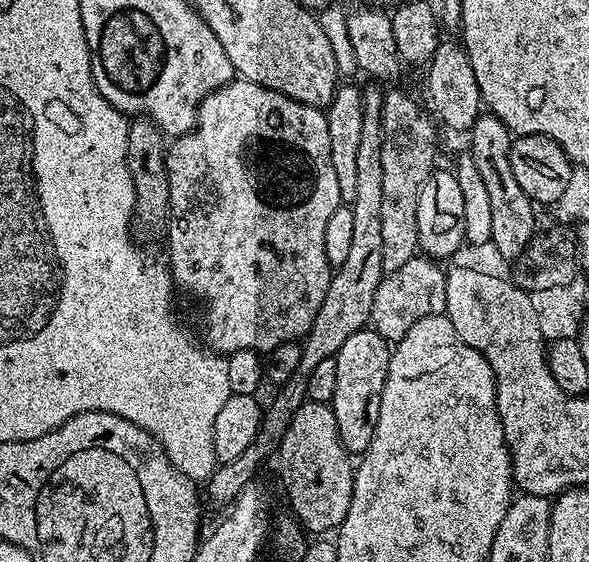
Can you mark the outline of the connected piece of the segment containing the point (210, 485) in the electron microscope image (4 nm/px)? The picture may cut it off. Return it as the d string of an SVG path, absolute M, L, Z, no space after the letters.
M364 86L362 88L363 116L361 117L361 142L357 144L357 193L349 201L349 206L353 209L351 248L349 248L349 253L345 256L345 261L341 261L341 265L334 268L331 280L329 281L329 289L325 289L325 301L321 301L321 309L317 309L317 317L313 317L313 325L307 330L306 335L301 340L301 365L289 381L278 384L274 388L275 396L271 399L271 408L268 406L264 410L263 420L257 429L257 437L253 441L253 445L249 445L249 449L245 449L245 453L241 453L241 457L233 457L233 461L222 464L206 479L205 499L206 502L208 499L215 507L224 506L223 508L226 508L228 505L234 503L237 496L241 493L241 489L245 489L256 478L255 473L258 471L259 466L270 455L272 458L278 452L281 441L289 429L289 421L293 421L293 413L297 413L297 409L301 409L301 405L308 402L307 378L309 377L309 373L313 373L313 368L320 361L334 359L336 353L341 349L341 345L345 345L345 341L349 341L349 337L353 337L353 333L364 330L370 324L373 296L377 294L377 285L381 285L385 274L381 265L381 201L383 200L381 184L383 174L385 174L381 169L381 145L383 144L381 109L383 108L385 91L382 86L373 86L377 87Z

